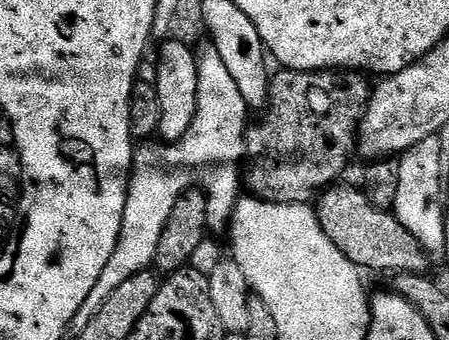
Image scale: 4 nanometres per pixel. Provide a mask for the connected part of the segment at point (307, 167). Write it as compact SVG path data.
M281 70L278 73L278 76L276 73L269 82L269 103L263 112L265 117L257 125L254 123L245 133L247 156L250 161L253 159L253 165L250 166L249 172L247 168L247 188L252 195L272 204L312 205L326 188L338 183L344 177L341 175L344 174L345 167L349 164L349 159L355 156L357 152L357 131L361 128L361 119L364 118L365 111L369 105L371 84L365 81L368 79L362 73L352 70L326 70L324 72L291 72Z

